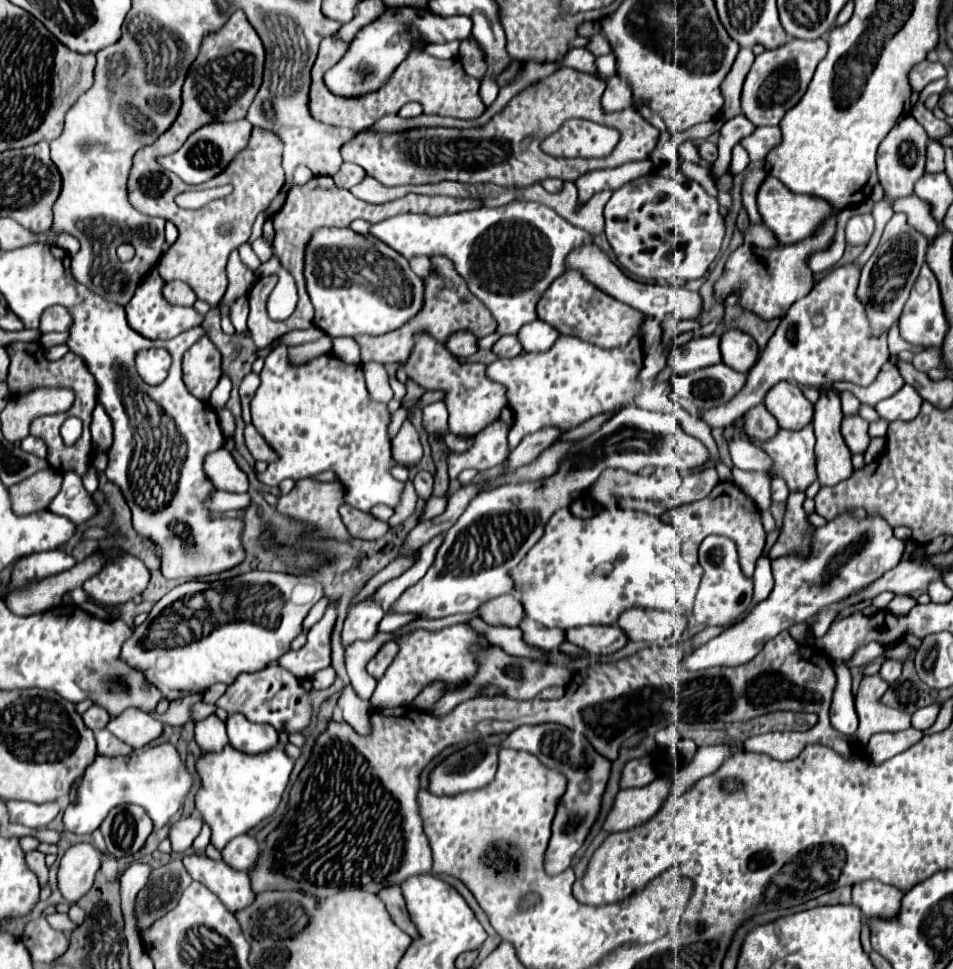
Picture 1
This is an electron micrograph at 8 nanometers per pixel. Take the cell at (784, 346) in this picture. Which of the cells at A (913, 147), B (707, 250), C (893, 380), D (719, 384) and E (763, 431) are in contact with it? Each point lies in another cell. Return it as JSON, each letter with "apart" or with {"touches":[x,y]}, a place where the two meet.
{"A":{"touches":[857,263]},"B":"apart","C":{"touches":[860,385]},"D":{"touches":[736,394]},"E":{"touches":[754,406]}}

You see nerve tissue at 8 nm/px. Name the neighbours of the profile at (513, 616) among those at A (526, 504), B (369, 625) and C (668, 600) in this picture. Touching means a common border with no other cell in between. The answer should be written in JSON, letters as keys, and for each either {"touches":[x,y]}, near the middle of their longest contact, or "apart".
{"A":{"touches":[494,598]},"B":"apart","C":{"touches":[523,604]}}

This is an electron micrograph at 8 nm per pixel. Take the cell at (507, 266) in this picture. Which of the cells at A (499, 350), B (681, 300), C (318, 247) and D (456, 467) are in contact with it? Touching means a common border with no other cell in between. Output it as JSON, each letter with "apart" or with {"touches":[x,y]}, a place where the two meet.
{"A":{"touches":[508,334]},"B":{"touches":[575,250]},"C":{"touches":[389,246]},"D":"apart"}

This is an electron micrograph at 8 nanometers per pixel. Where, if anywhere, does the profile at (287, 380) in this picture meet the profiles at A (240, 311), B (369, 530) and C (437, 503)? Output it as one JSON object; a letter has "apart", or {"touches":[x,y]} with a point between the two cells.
{"A":"apart","B":{"touches":[356,508]},"C":"apart"}

